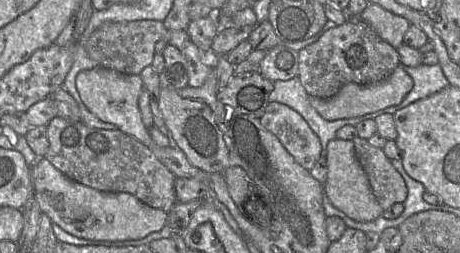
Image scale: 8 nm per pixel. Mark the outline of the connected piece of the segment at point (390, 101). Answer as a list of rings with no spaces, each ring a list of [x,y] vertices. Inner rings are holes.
[[[399,65],[385,80],[370,84],[361,85],[357,83],[347,83],[330,98],[319,98],[310,96],[311,105],[318,113],[327,120],[336,120],[342,118],[353,118],[361,116],[383,108],[399,104],[404,97],[411,91],[413,80],[404,70],[402,65]]]

